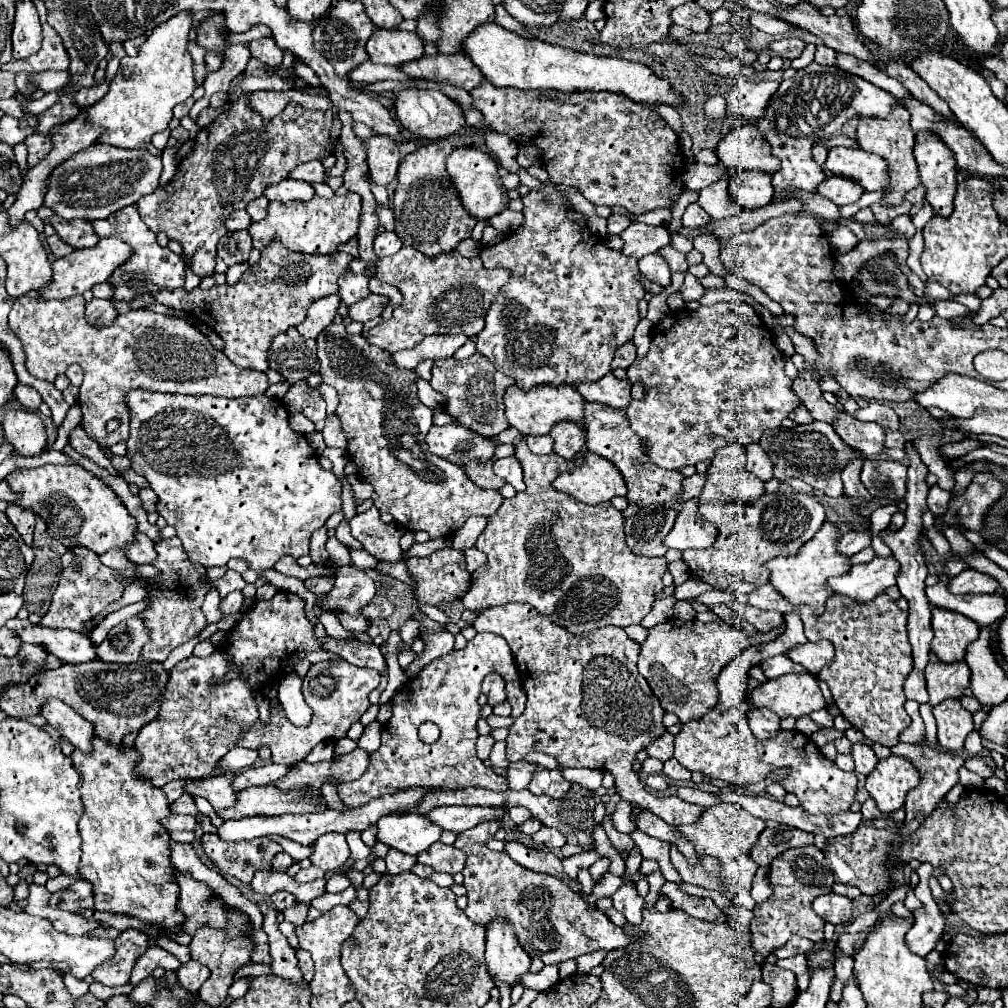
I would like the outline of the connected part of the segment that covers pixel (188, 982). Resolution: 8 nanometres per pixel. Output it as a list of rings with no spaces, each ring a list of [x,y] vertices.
[[[189,961],[177,969],[177,979],[189,993],[197,993],[199,987],[207,981],[209,969],[199,961]]]

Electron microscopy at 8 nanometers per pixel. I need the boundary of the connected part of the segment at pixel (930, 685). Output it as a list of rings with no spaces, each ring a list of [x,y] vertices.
[[[933,659],[927,669],[927,691],[931,697],[931,705],[937,705],[943,699],[961,699],[963,689],[971,685],[971,671],[965,661],[957,663],[943,663]]]

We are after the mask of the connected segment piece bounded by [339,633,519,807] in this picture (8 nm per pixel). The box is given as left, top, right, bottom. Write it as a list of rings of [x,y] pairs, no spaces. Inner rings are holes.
[[[477,633],[465,649],[435,659],[419,673],[419,677],[407,681],[391,699],[393,717],[381,731],[381,747],[369,753],[367,771],[357,781],[339,785],[343,805],[361,807],[371,799],[411,787],[461,789],[479,785],[493,791],[509,789],[507,779],[493,769],[487,769],[475,753],[475,741],[479,737],[477,719],[481,717],[477,697],[485,675],[491,671],[497,671],[506,682],[519,680],[507,641],[493,633]],[[425,721],[431,721],[441,729],[441,737],[433,745],[427,745],[417,737],[417,729]]]

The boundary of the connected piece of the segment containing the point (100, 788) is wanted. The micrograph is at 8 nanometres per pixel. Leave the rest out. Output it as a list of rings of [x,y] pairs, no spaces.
[[[93,737],[93,751],[83,753],[79,749],[73,751],[73,767],[79,771],[79,791],[83,801],[83,815],[79,819],[79,833],[81,833],[81,863],[79,863],[79,875],[93,885],[95,895],[95,909],[111,911],[111,913],[125,913],[131,917],[137,917],[141,921],[161,925],[165,931],[181,933],[179,923],[183,921],[183,915],[175,913],[175,883],[171,883],[171,853],[169,853],[169,833],[159,823],[159,819],[167,817],[169,801],[167,795],[153,787],[151,781],[141,779],[135,773],[137,763],[141,761],[139,753],[123,745],[107,743],[101,737]]]

